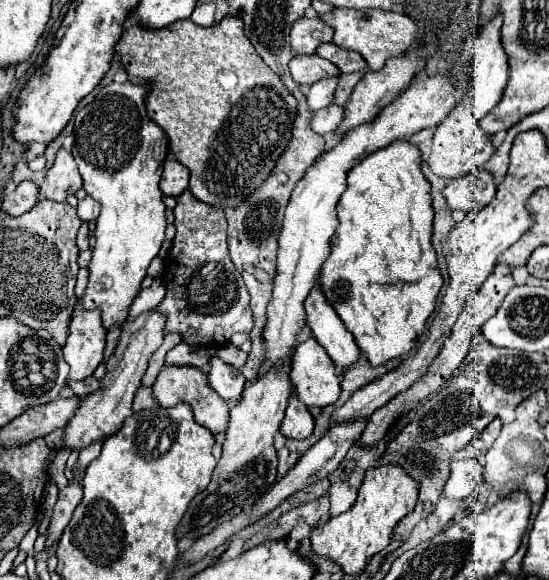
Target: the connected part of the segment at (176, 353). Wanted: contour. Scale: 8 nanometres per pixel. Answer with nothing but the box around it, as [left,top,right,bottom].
[167,342,215,374]

